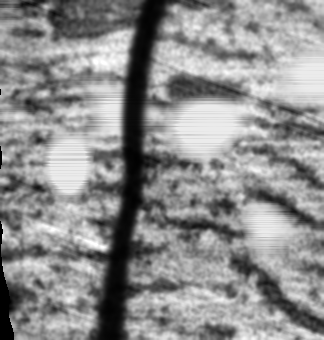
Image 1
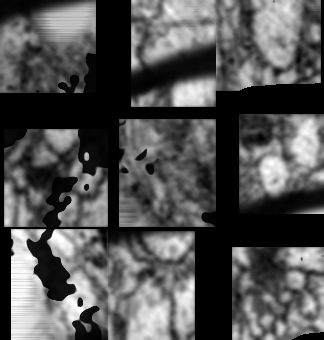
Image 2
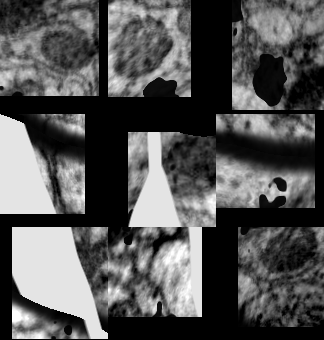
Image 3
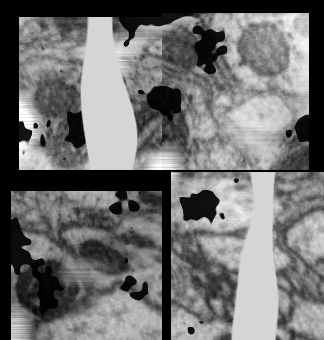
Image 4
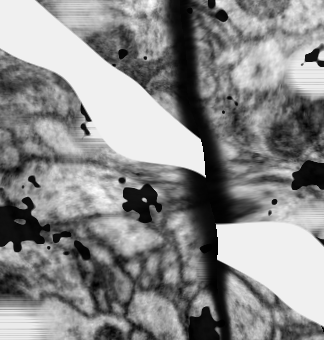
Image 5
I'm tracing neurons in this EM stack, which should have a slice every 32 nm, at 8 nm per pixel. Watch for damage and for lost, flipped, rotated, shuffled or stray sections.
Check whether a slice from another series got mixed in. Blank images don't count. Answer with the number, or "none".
1

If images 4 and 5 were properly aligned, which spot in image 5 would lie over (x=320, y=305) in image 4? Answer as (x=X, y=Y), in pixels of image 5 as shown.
(x=159, y=291)

